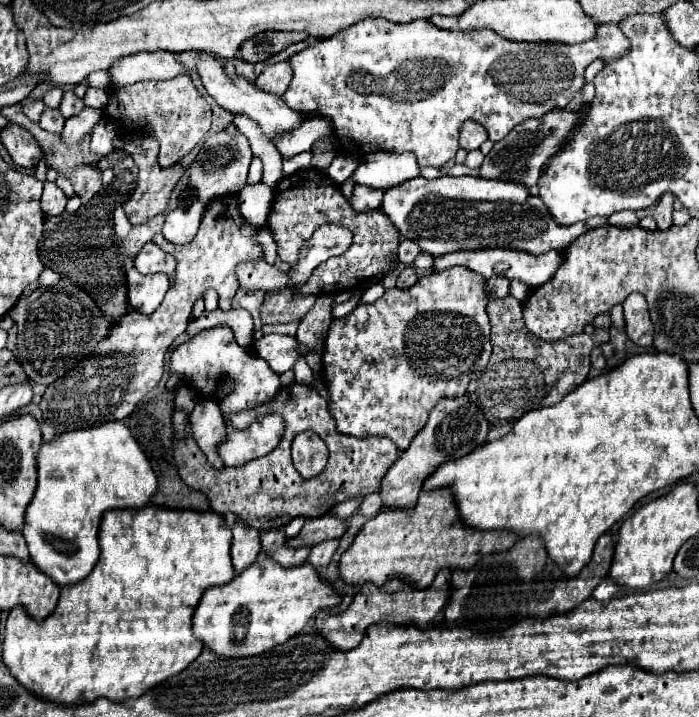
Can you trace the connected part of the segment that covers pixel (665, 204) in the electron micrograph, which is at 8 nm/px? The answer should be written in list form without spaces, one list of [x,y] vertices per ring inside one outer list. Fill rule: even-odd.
[[[663,193],[653,209],[653,217],[657,221],[659,229],[669,229],[671,227],[671,213],[673,213],[673,201],[675,195],[673,193]]]

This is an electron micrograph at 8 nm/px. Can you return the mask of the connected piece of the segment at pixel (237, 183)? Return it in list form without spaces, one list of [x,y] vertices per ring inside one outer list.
[[[225,131],[215,133],[205,139],[201,151],[197,153],[193,165],[189,165],[187,175],[189,175],[189,191],[197,193],[197,199],[201,203],[207,203],[213,197],[219,195],[231,195],[239,193],[241,187],[247,183],[247,171],[249,163],[253,159],[253,151],[249,147],[249,141],[245,135],[229,135]]]

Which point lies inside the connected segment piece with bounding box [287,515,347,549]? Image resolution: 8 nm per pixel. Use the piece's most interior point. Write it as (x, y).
(315, 531)

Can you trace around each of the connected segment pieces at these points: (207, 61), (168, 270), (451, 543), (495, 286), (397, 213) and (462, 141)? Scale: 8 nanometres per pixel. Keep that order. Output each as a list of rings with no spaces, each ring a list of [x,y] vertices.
[[[203,57],[199,63],[197,63],[197,71],[203,79],[203,85],[207,89],[207,93],[217,101],[217,105],[221,105],[223,109],[229,109],[233,113],[241,113],[241,115],[247,115],[249,119],[253,119],[261,131],[263,131],[263,137],[269,141],[269,143],[275,143],[275,139],[281,135],[281,133],[287,133],[287,131],[293,131],[297,127],[303,125],[305,117],[293,109],[289,109],[281,97],[277,95],[271,95],[271,93],[265,93],[261,89],[257,89],[255,85],[247,83],[247,79],[243,77],[233,77],[229,79],[221,67],[221,63],[215,59],[215,57]]]
[[[149,241],[137,255],[135,259],[135,269],[141,273],[141,275],[147,275],[147,273],[165,273],[165,275],[173,275],[175,273],[175,267],[177,267],[177,261],[173,259],[173,255],[161,251],[153,241]]]
[[[423,491],[419,495],[417,507],[411,511],[381,511],[377,517],[371,517],[365,521],[361,531],[355,535],[351,547],[341,555],[339,561],[339,575],[345,585],[381,585],[389,579],[401,579],[403,583],[409,583],[417,589],[425,589],[433,583],[437,573],[445,567],[449,569],[469,569],[473,563],[479,563],[485,555],[493,555],[493,551],[505,551],[513,547],[517,537],[507,531],[473,531],[465,527],[459,519],[457,507],[453,505],[453,497],[449,491]]]
[[[505,277],[487,279],[487,291],[489,291],[489,299],[507,297],[509,295],[509,279],[505,279]]]
[[[471,175],[409,179],[399,187],[385,189],[381,211],[405,239],[415,241],[421,251],[435,257],[453,251],[479,251],[489,247],[541,255],[551,249],[567,247],[573,239],[587,231],[585,223],[559,227],[551,219],[543,201],[529,195],[523,185]]]
[[[465,121],[461,127],[461,135],[459,135],[459,145],[467,151],[471,149],[479,149],[481,143],[487,141],[487,131],[485,127],[481,127],[481,123],[475,121]]]

